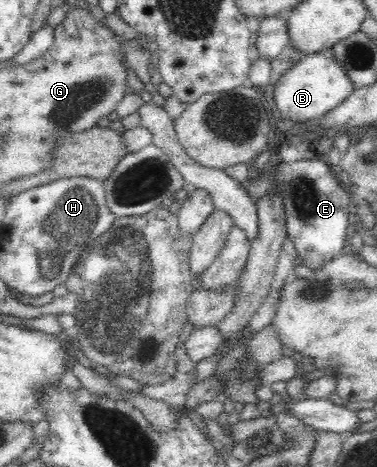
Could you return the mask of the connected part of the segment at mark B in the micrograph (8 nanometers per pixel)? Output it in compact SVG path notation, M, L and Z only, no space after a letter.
M331 51L303 55L297 64L285 70L274 84L273 98L283 119L295 124L313 123L321 116L329 113L335 106L341 105L349 92L353 92L353 83L345 75L343 67L333 59Z

